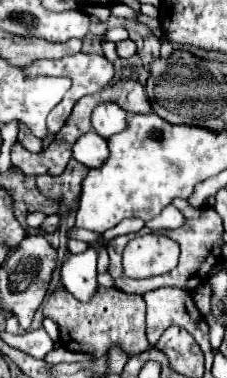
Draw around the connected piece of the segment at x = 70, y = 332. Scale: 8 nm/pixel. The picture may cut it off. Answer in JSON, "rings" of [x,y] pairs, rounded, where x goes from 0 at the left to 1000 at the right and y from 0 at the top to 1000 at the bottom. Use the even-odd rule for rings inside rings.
{"rings":[[[436,759],[419,786],[383,802],[339,796],[295,765],[233,765],[216,791],[189,802],[198,839],[225,839],[269,876],[269,913],[304,929],[348,929],[383,939],[419,939],[427,950],[471,934],[471,923],[515,907],[568,939],[648,923],[639,892],[639,802],[621,780],[542,775],[507,759]]]}

